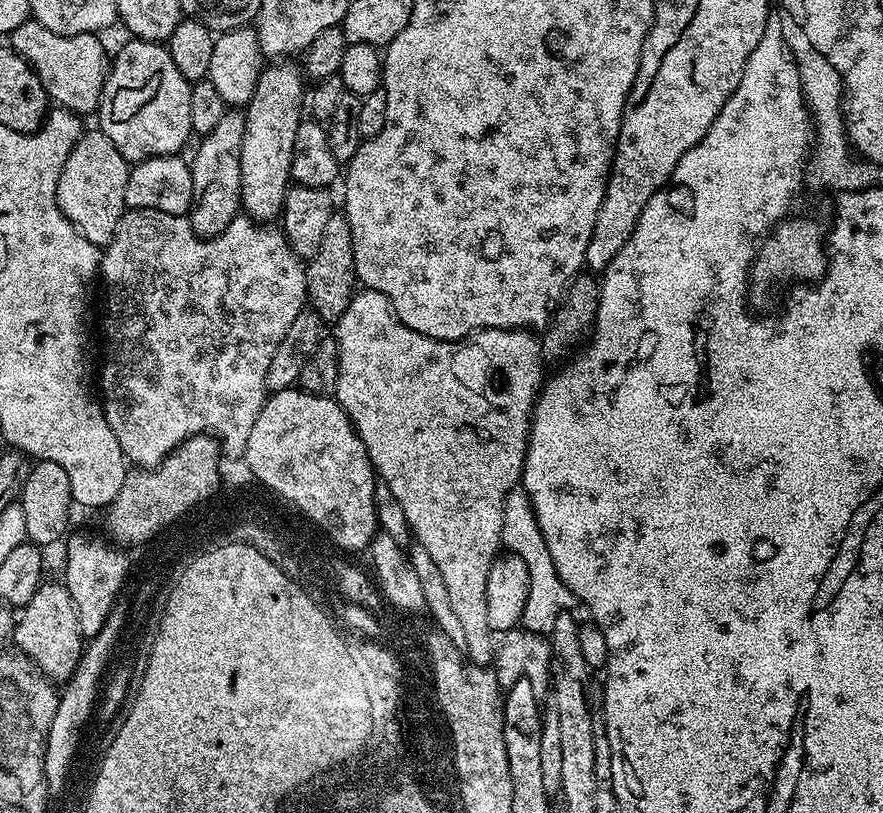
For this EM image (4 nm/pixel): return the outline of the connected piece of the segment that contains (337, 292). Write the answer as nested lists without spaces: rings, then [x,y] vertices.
[[[333,211],[330,222],[326,222],[322,246],[318,246],[318,254],[314,254],[306,264],[306,286],[307,303],[328,326],[335,325],[336,321],[342,318],[342,314],[346,314],[346,306],[350,306],[358,291],[354,266],[354,238],[350,234],[350,222],[344,217],[343,211]]]

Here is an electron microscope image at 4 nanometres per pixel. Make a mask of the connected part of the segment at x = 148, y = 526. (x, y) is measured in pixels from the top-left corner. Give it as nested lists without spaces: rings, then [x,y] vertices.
[[[201,434],[183,440],[157,467],[129,471],[122,490],[118,490],[118,498],[102,512],[107,539],[116,546],[144,546],[146,537],[163,533],[164,528],[182,519],[192,507],[200,506],[202,496],[221,487],[220,460],[220,441],[211,434]]]

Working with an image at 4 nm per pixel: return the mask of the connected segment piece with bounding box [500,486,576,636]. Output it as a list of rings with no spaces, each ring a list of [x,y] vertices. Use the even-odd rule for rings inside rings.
[[[523,487],[512,488],[510,494],[504,500],[500,540],[501,545],[509,553],[522,558],[530,573],[530,594],[527,595],[521,625],[528,632],[543,636],[551,635],[558,614],[571,609],[572,604],[575,605],[576,599],[573,592],[565,586],[565,583],[557,574],[557,568],[554,566],[553,558],[550,557],[541,528],[537,524],[529,496],[526,495]]]

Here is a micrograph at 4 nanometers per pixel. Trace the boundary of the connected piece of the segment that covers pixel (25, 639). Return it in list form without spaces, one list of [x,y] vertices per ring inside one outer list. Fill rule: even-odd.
[[[41,583],[40,589],[19,613],[12,640],[19,651],[35,660],[37,668],[53,682],[67,682],[79,665],[81,653],[86,647],[85,637],[80,634],[78,610],[74,598],[70,598],[63,583]]]

